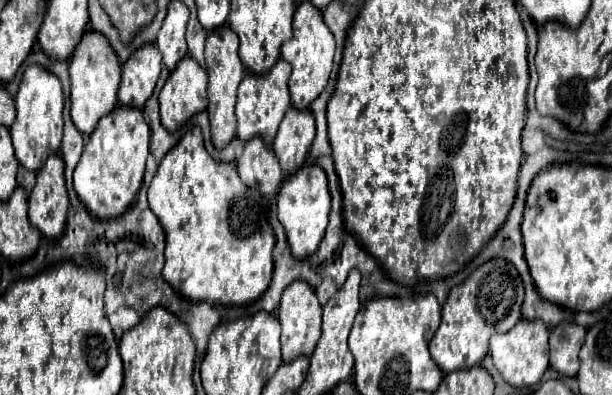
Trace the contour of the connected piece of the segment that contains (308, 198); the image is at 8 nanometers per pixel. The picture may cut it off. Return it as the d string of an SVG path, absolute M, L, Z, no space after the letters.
M304 164L304 168L298 168L296 174L288 176L282 182L278 192L278 220L286 230L290 250L296 258L306 258L318 250L318 244L326 232L328 214L330 214L330 192L328 192L328 180L320 166Z

